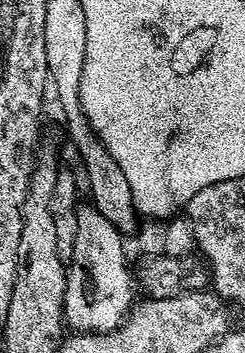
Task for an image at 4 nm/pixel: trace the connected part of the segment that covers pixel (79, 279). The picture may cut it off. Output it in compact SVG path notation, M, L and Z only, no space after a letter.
M81 204L77 217L73 256L68 262L63 318L67 326L78 333L108 332L123 322L135 302L136 281L126 261L125 240L93 204Z

